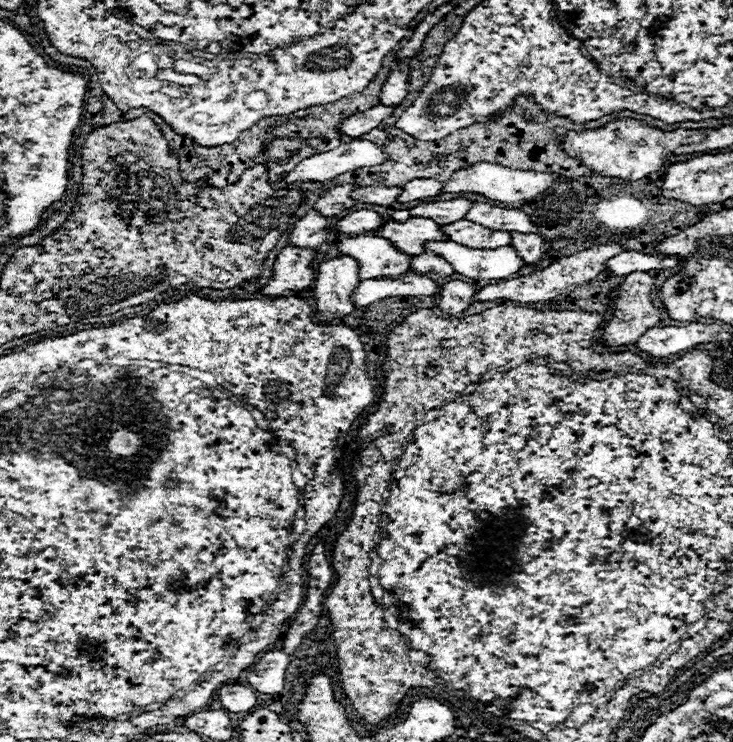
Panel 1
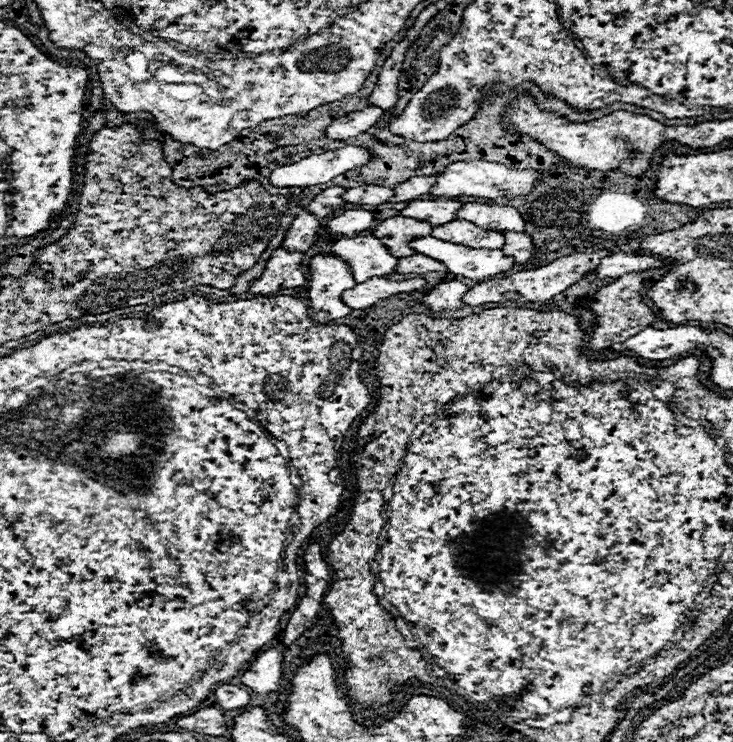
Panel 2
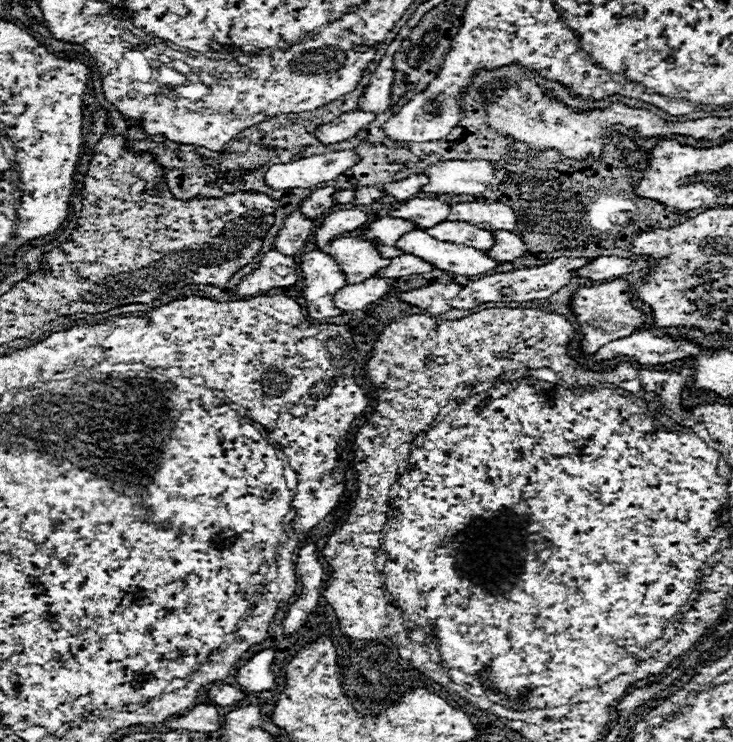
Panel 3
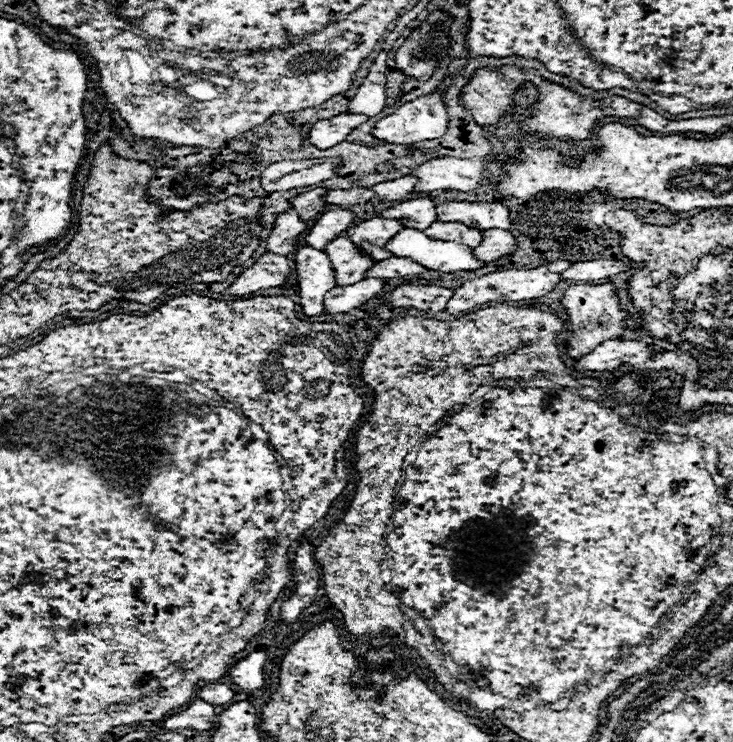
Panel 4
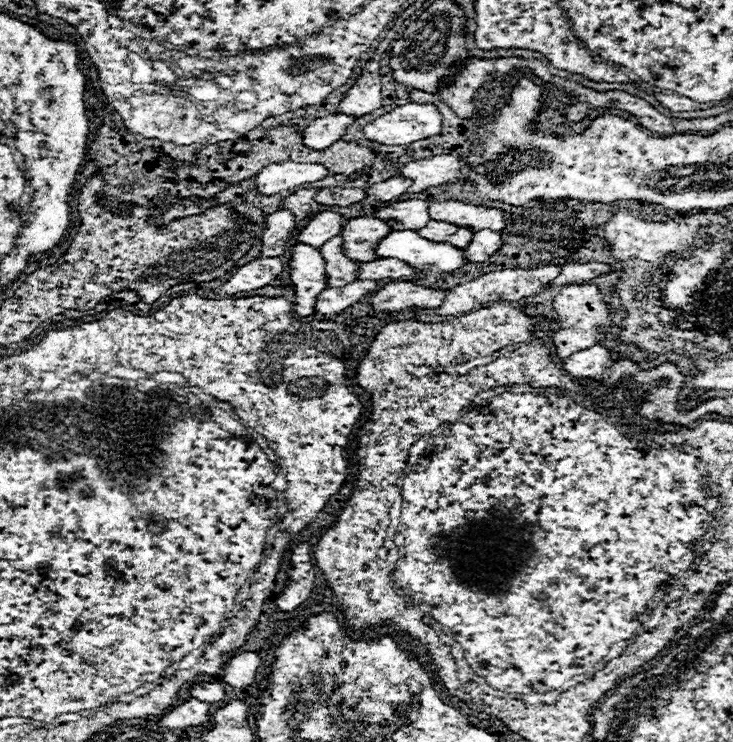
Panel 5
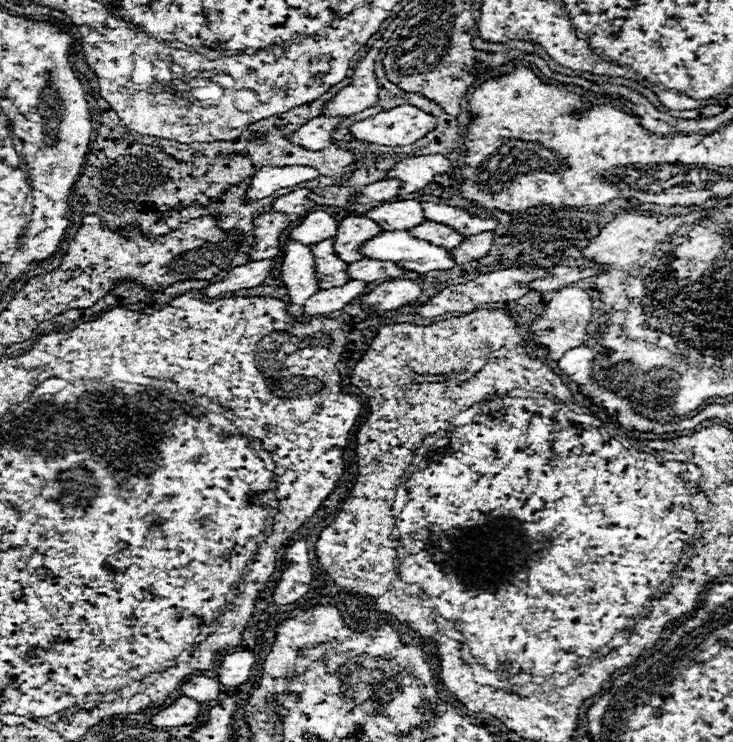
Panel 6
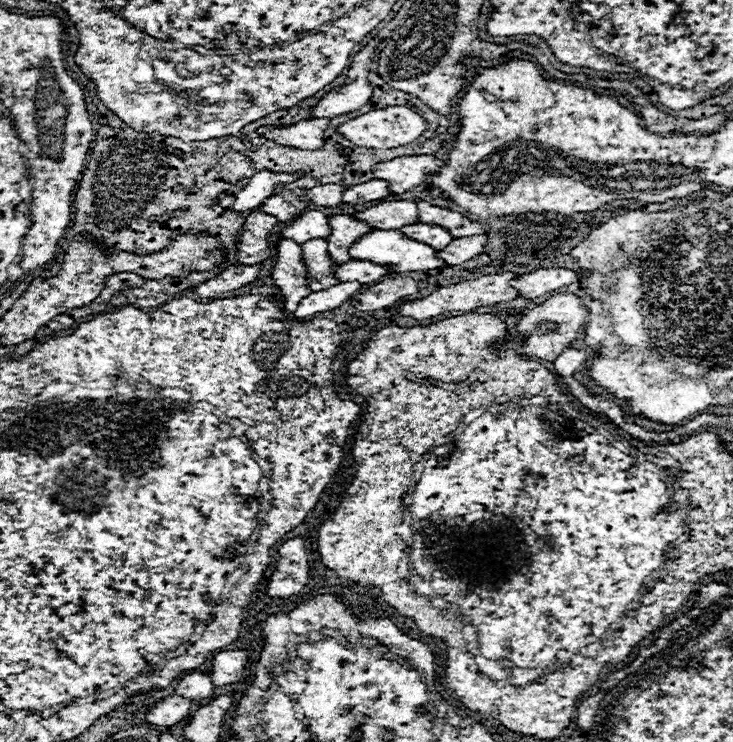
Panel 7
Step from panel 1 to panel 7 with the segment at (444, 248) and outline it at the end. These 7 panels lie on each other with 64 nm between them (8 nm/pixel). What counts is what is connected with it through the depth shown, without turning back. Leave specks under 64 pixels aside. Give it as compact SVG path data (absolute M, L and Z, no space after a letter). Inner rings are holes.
M372 230L370 234L356 240L356 244L350 248L350 254L354 260L370 260L374 264L390 266L392 272L420 272L432 268L446 268L444 260L436 256L436 248L408 238L400 230Z

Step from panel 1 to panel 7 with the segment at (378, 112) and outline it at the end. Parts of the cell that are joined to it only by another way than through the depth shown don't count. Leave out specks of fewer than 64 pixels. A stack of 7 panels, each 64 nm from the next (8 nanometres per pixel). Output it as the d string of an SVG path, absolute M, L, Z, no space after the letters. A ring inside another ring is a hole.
M312 118L296 122L288 128L260 128L260 134L292 148L318 150L324 146L324 130L328 128L328 118Z

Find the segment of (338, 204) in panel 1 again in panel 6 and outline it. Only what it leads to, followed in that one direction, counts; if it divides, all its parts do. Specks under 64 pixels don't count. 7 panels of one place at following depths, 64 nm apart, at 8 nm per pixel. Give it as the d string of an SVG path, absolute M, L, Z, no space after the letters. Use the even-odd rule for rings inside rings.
M298 188L296 192L290 192L286 196L276 198L272 210L274 212L284 212L290 222L296 222L304 214L316 210L316 204L308 196L310 196L310 190L308 188Z

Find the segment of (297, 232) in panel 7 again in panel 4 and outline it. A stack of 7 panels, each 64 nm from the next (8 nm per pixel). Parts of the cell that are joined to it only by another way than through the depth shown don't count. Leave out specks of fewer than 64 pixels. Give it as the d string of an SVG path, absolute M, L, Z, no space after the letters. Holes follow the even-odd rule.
M330 210L330 212L324 212L318 218L318 222L310 228L308 236L304 236L304 240L312 248L320 248L322 250L324 244L328 244L328 240L334 240L336 236L346 232L356 222L358 222L358 218L350 210Z

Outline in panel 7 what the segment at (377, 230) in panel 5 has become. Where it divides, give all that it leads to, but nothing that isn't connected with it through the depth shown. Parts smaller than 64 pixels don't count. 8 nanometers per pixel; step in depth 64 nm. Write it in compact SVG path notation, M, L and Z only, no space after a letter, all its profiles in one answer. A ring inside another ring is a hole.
M346 214L332 216L330 226L332 226L332 234L326 238L328 254L332 256L332 260L336 260L336 264L350 262L352 256L348 248L352 248L352 244L360 236L364 236L364 232L372 232L372 226L368 222L360 222L354 216L346 216Z

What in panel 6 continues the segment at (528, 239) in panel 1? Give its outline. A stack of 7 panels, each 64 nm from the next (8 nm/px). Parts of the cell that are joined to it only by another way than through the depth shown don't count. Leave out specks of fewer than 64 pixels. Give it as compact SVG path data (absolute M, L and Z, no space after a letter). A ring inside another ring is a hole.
M480 232L480 234L474 234L474 236L466 238L458 248L452 250L452 256L454 256L456 264L464 264L464 262L484 258L492 248L494 238L496 238L494 232Z

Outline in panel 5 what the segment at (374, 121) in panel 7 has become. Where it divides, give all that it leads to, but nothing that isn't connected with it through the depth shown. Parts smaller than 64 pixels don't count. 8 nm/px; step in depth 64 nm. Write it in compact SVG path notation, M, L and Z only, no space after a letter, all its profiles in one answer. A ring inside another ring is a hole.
M408 102L364 126L364 136L380 144L406 146L442 132L442 116L434 104Z

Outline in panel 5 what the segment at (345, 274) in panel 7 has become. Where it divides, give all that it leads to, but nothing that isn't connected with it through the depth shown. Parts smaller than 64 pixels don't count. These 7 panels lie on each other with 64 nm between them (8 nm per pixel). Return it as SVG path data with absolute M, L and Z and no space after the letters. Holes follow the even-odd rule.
M396 258L364 262L364 264L360 264L360 270L362 272L358 272L358 280L404 280L418 272L410 264L406 266Z

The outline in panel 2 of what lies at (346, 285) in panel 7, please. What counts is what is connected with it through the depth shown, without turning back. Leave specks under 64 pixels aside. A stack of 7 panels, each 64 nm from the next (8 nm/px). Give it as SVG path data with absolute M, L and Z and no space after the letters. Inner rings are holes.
M368 278L362 284L356 284L348 292L344 292L342 300L352 310L362 310L372 304L376 304L382 298L394 296L394 294L412 294L420 292L426 286L424 278L406 278L406 280L388 280L388 278Z

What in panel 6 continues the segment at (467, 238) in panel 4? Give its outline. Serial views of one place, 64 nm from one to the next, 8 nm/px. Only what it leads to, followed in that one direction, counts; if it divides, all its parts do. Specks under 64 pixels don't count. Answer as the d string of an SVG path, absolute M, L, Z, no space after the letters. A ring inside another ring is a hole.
M424 222L420 226L414 226L408 230L412 236L420 238L420 240L430 240L432 244L440 244L442 248L456 248L464 242L466 236L458 234L456 230L452 230L450 226L446 224L438 224L438 222Z

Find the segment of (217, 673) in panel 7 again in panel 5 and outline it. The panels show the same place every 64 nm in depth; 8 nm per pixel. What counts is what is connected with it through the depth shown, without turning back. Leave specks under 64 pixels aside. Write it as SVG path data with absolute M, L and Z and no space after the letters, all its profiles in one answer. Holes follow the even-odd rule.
M256 652L238 654L226 662L222 680L234 688L252 686L256 682L258 666L260 666L260 656Z

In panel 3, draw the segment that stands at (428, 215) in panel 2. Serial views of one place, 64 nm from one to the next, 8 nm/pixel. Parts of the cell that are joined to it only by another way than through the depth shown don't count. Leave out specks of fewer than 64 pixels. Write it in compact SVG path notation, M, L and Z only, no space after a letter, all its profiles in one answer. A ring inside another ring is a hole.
M412 198L404 202L398 210L390 212L388 216L404 218L416 222L420 228L430 228L432 224L440 224L440 220L448 220L450 204L432 200L432 198Z

